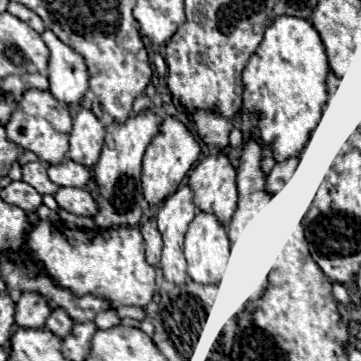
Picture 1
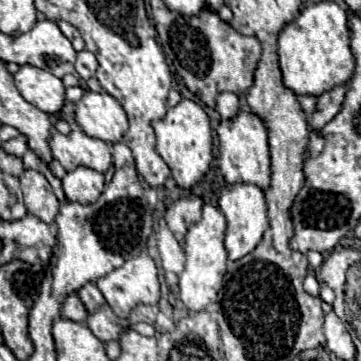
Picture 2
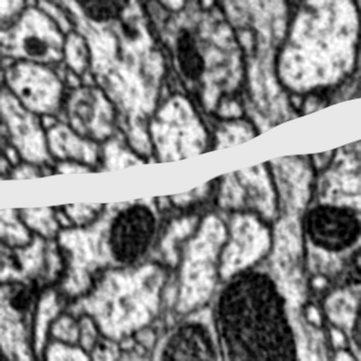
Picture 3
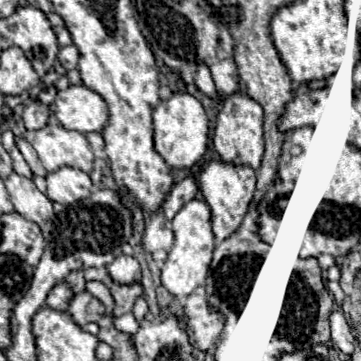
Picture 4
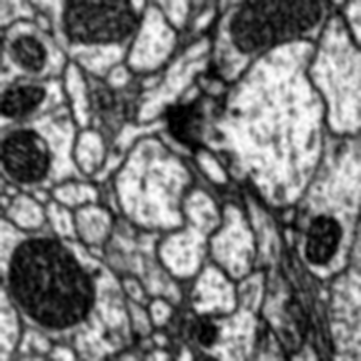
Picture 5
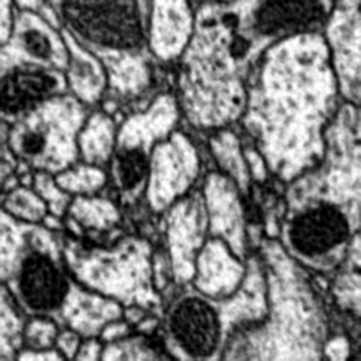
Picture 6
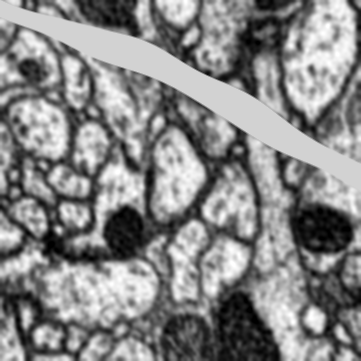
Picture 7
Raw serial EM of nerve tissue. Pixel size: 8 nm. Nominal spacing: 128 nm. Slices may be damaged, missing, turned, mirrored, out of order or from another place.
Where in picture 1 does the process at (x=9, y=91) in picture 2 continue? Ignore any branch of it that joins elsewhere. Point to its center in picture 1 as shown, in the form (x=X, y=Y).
(x=34, y=173)

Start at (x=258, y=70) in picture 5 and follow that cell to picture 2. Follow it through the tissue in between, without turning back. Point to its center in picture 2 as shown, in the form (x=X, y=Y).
(x=315, y=54)

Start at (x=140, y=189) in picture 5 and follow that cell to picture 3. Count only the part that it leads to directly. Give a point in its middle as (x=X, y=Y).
(x=180, y=142)

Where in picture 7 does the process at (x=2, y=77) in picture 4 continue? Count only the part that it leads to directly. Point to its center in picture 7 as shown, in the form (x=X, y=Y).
(x=43, y=130)

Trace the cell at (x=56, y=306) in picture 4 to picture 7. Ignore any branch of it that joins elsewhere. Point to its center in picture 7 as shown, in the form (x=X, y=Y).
(x=47, y=337)

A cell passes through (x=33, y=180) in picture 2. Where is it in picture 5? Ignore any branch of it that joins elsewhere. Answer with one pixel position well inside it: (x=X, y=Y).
(x=25, y=212)

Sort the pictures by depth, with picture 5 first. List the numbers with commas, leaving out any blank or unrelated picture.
5, 6, 1, 7, 3, 2, 4

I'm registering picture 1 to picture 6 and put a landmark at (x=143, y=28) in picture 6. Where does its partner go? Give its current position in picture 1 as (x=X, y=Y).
(x=124, y=14)

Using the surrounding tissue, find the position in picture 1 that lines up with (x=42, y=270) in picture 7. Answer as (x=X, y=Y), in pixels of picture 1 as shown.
(x=35, y=240)

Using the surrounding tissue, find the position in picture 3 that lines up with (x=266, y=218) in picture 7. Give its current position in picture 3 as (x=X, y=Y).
(x=280, y=216)

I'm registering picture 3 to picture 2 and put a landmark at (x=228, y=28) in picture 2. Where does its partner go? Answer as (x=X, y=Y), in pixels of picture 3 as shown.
(x=223, y=6)

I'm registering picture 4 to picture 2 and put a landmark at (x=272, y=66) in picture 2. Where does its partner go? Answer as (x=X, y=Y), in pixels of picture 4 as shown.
(x=263, y=62)

